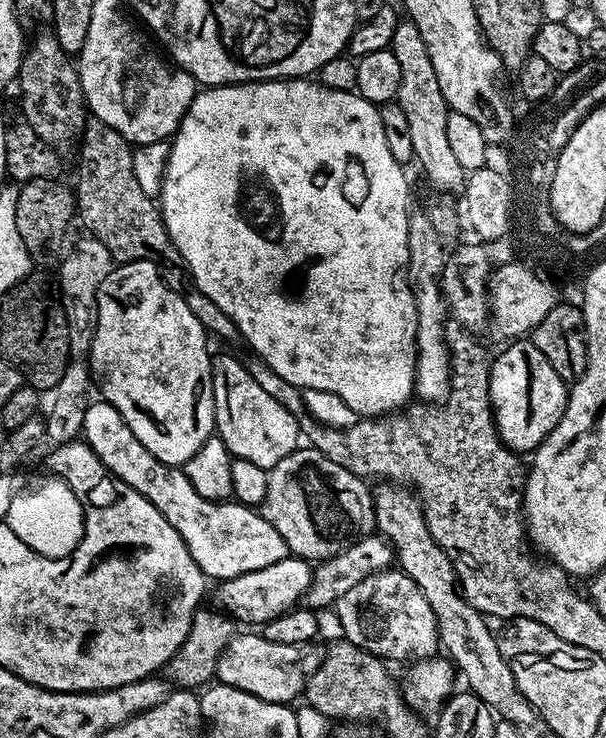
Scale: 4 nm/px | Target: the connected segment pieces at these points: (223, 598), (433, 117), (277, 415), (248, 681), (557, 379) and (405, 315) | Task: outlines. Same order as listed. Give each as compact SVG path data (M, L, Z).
M290 554L285 560L274 562L274 566L262 566L262 570L221 580L217 587L220 589L216 592L217 598L220 599L219 607L237 621L245 620L248 623L245 625L263 626L282 613L292 611L307 597L313 571L313 565L309 561Z
M401 19L398 30L394 30L390 51L402 66L402 82L398 86L396 103L402 106L410 125L410 139L414 146L414 160L424 167L428 180L440 194L456 194L463 189L466 179L464 167L458 162L450 142L446 138L446 118L449 106L442 98L442 86L438 86L438 74L434 74L434 62L430 62L430 50L418 34L418 26L411 19Z
M217 355L212 361L212 389L216 411L215 435L222 438L233 457L269 469L296 451L302 440L298 417L290 414L282 402L270 398L270 394L254 382L241 361L239 364L232 356Z
M256 630L244 631L233 636L221 654L215 679L221 684L246 690L266 702L291 705L292 700L298 699L299 696L301 699L305 695L309 678L314 674L314 670L320 668L325 649L319 648L319 643L316 642L287 644L274 642Z
M513 339L505 352L495 353L491 361L490 370L490 396L492 398L492 413L496 419L496 429L500 440L507 448L511 448L517 454L535 453L541 442L558 426L562 414L568 405L569 385L560 377L558 370L550 366L546 354L538 350L538 346L532 344L531 339Z
M289 78L286 80L254 80L246 84L226 84L223 86L208 86L197 91L194 102L190 102L190 110L182 118L180 128L175 136L171 137L168 149L168 161L164 171L164 181L160 187L158 207L164 218L164 225L174 242L178 246L178 254L186 258L188 269L192 272L194 282L210 302L214 302L225 314L236 323L236 331L246 343L252 347L251 351L260 359L265 360L274 370L274 374L282 374L288 382L301 390L314 392L330 392L342 398L350 410L360 418L379 418L385 414L395 413L403 409L413 399L414 385L416 382L416 335L418 334L418 310L414 302L412 285L408 283L408 263L410 262L410 246L408 245L408 180L404 177L405 169L390 154L390 146L386 146L386 134L382 134L382 122L378 119L378 108L375 104L369 104L366 98L362 98L355 91L343 92L342 90L330 90L325 84L312 78Z

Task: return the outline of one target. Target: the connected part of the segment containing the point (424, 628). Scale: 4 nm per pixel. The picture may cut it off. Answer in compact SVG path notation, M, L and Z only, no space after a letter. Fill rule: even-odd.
M402 570L375 572L368 578L362 578L358 586L346 590L346 594L336 601L335 612L347 643L365 648L370 654L388 662L404 660L407 656L416 658L431 653L428 652L431 648L441 647L440 627L426 594L416 585L414 578Z

